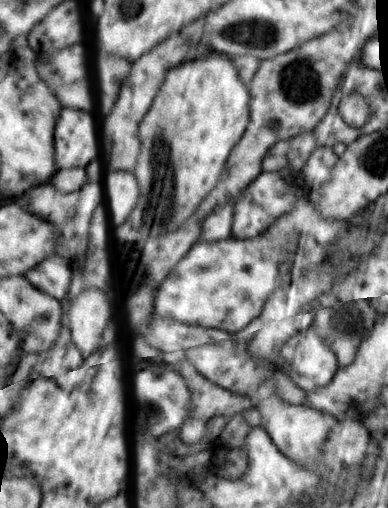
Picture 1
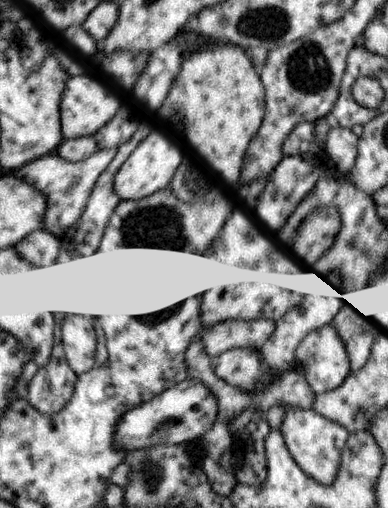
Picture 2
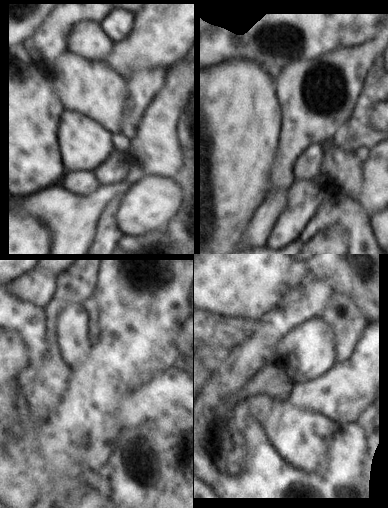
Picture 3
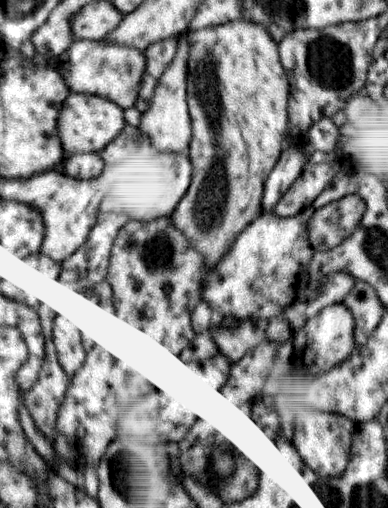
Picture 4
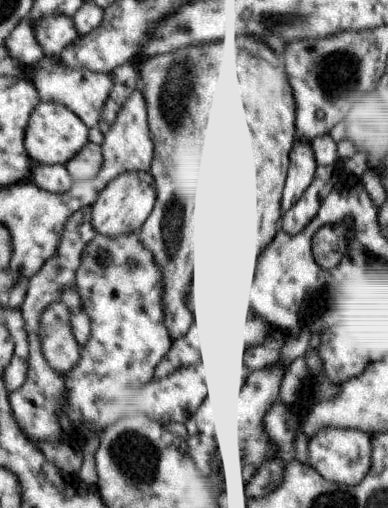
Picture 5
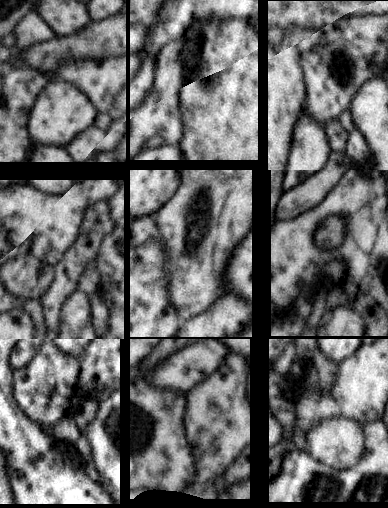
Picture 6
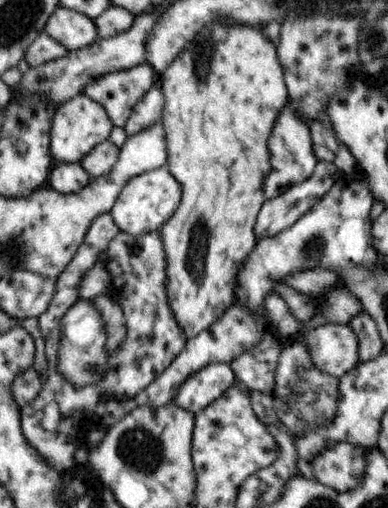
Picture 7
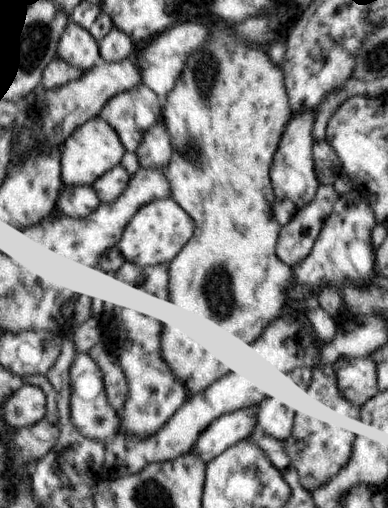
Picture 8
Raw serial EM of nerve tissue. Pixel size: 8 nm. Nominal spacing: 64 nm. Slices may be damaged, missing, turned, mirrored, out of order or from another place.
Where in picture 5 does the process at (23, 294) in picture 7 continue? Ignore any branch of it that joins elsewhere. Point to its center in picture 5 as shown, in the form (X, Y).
(9, 288)

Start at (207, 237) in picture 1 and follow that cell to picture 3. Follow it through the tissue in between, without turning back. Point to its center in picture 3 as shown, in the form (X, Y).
(269, 214)

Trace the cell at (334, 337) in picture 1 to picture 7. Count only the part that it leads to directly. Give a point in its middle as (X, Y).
(371, 344)

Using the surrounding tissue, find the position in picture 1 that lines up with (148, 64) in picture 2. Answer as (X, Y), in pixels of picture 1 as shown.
(130, 74)

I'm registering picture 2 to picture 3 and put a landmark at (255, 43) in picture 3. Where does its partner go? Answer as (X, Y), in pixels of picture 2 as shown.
(241, 25)

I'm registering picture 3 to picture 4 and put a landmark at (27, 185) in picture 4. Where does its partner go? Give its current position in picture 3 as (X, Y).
(31, 200)

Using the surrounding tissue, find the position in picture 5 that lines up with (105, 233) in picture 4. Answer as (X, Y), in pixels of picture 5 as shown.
(74, 246)

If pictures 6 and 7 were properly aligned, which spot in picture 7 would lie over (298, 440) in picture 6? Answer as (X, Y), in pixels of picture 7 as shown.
(289, 457)

